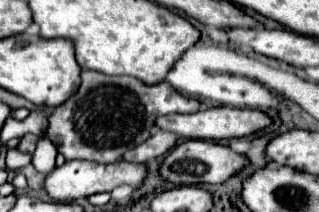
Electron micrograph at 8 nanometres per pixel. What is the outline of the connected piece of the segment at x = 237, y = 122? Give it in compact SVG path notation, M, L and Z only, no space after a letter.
M230 106L208 108L208 110L200 110L196 114L166 114L166 116L160 116L156 120L156 126L162 130L172 130L182 138L202 138L202 140L242 138L242 136L250 136L250 134L254 134L254 132L258 132L270 124L272 124L272 118L260 110L230 108Z

